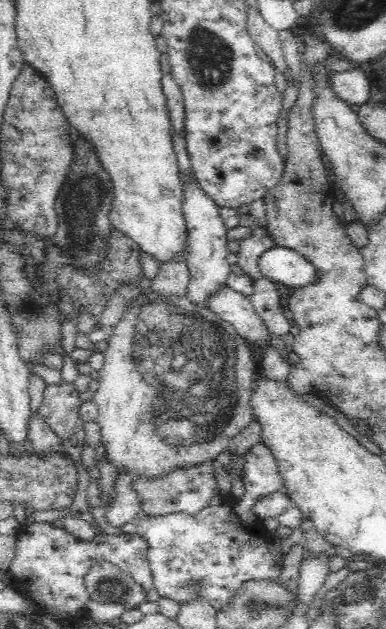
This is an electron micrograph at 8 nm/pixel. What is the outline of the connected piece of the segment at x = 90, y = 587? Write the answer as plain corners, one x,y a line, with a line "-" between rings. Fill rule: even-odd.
95,562
84,577
88,597
104,604
122,604
133,609
148,600
143,588
127,573
110,562

